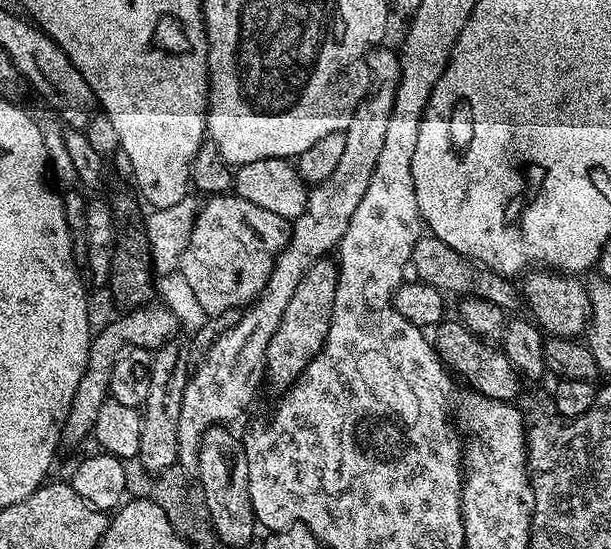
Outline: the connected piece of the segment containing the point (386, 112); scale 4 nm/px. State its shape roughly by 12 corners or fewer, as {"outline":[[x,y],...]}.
{"outline":[[368,58],[369,93],[334,175],[311,186],[260,296],[188,378],[177,455],[251,407],[302,275],[339,246],[378,163],[401,81]]}

